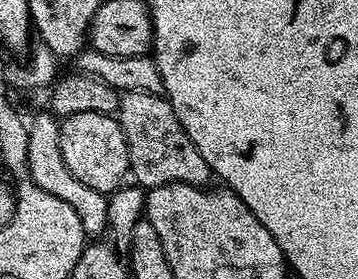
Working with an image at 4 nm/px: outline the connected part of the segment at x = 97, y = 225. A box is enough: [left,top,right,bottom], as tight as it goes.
[28,113,109,235]

